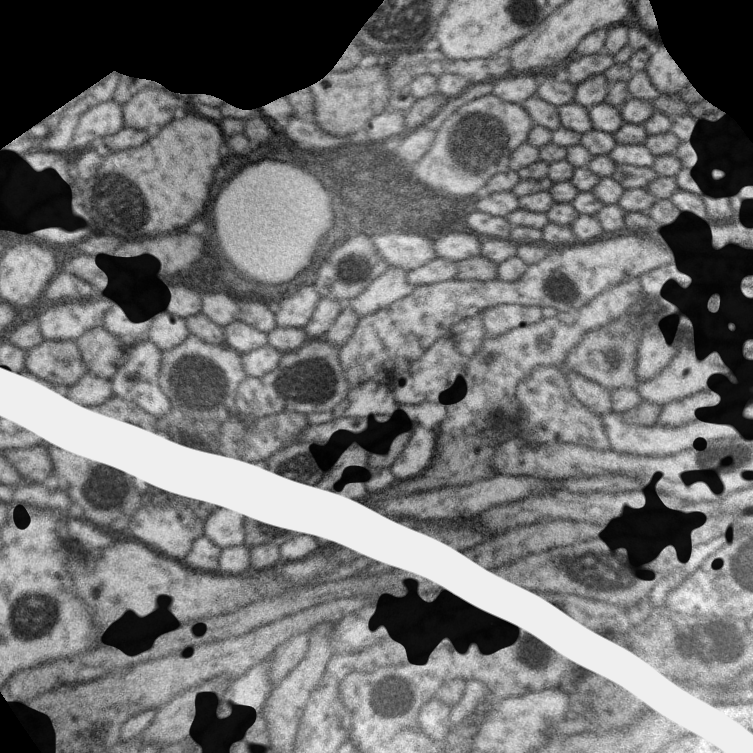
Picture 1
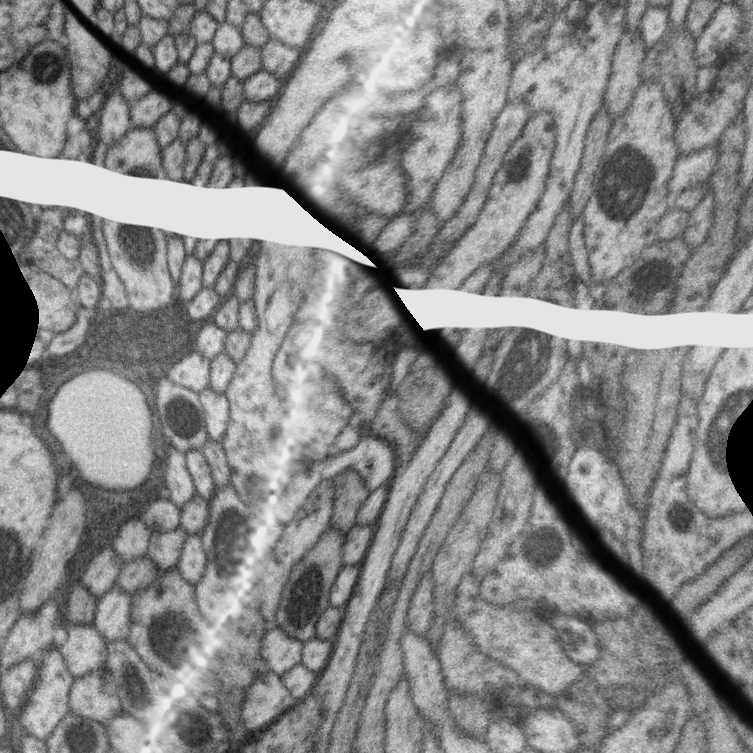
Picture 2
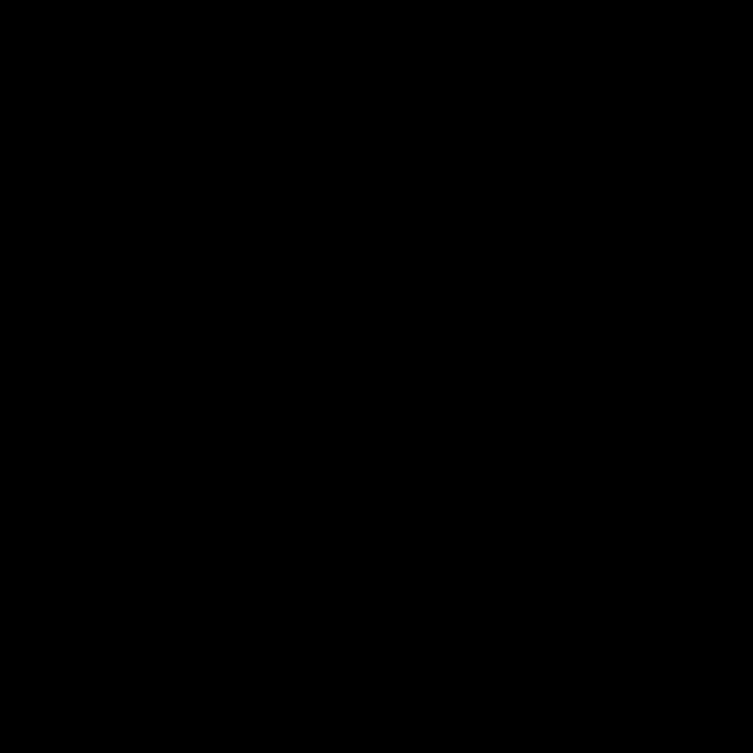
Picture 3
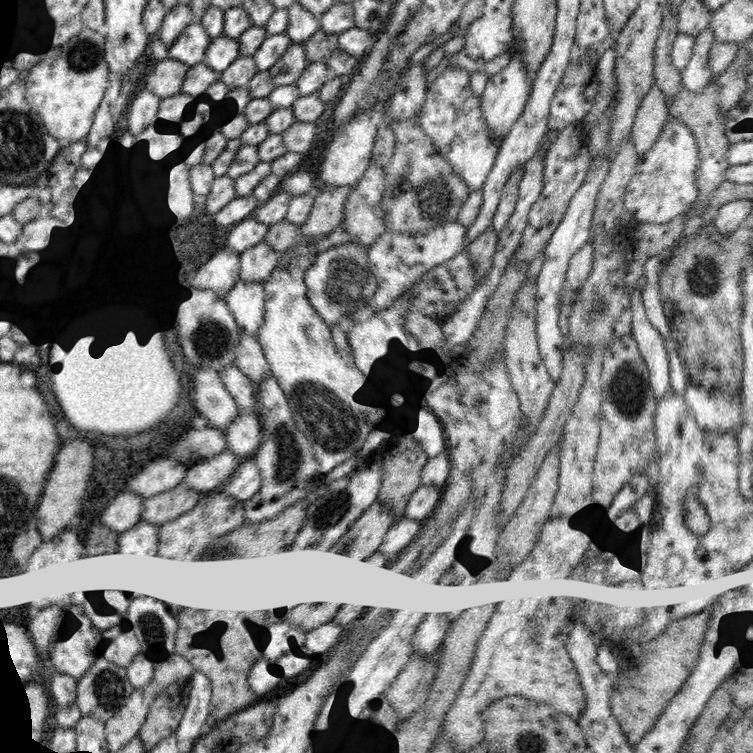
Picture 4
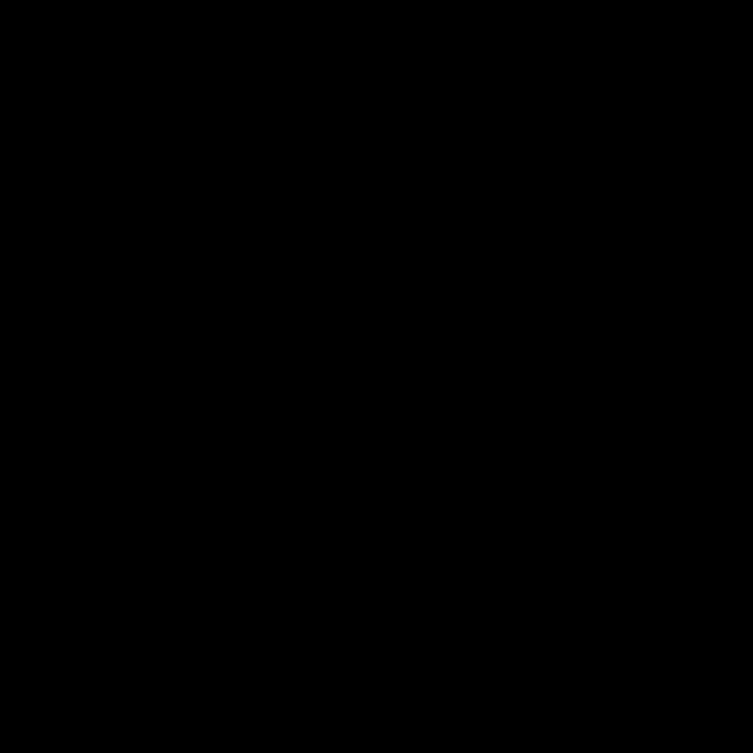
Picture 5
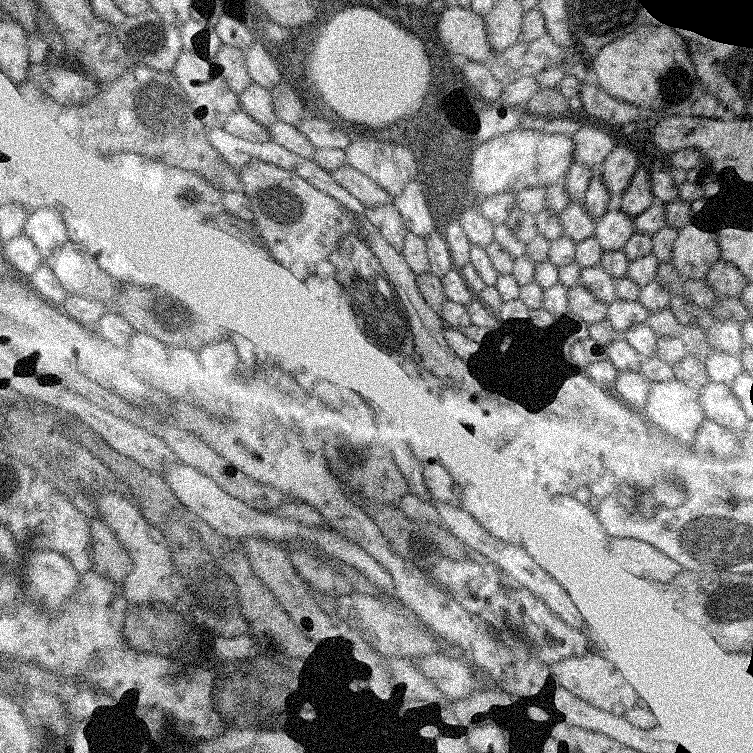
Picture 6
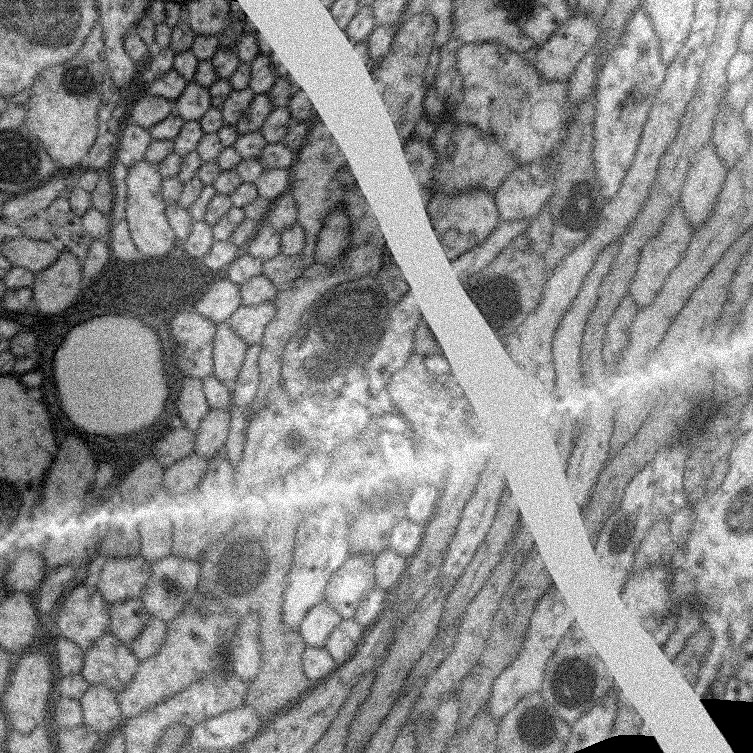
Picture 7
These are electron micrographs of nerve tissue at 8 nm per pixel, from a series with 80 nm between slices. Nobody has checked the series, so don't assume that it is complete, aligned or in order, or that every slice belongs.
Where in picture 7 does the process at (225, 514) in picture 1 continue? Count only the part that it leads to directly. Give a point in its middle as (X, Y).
(318, 624)

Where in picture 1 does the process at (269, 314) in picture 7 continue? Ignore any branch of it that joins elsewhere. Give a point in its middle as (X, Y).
(390, 287)

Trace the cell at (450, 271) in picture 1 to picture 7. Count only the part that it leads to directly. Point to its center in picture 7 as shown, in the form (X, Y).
(258, 290)

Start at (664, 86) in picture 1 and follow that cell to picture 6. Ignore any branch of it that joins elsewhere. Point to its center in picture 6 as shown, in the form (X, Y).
(695, 253)

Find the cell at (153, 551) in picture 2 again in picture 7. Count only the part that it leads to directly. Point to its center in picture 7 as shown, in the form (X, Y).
(184, 476)

